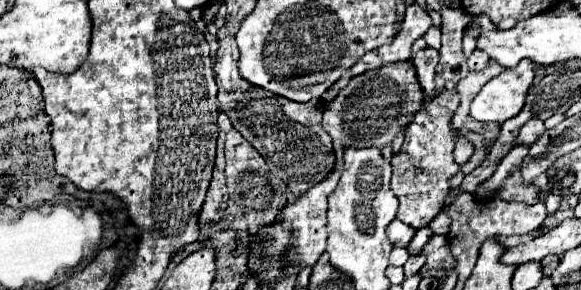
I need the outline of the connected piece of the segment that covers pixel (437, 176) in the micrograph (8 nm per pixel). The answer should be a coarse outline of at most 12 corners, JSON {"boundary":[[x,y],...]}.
{"boundary":[[455,90],[429,98],[391,160],[397,218],[429,226],[443,210],[447,180],[483,162],[453,160],[449,120]]}

